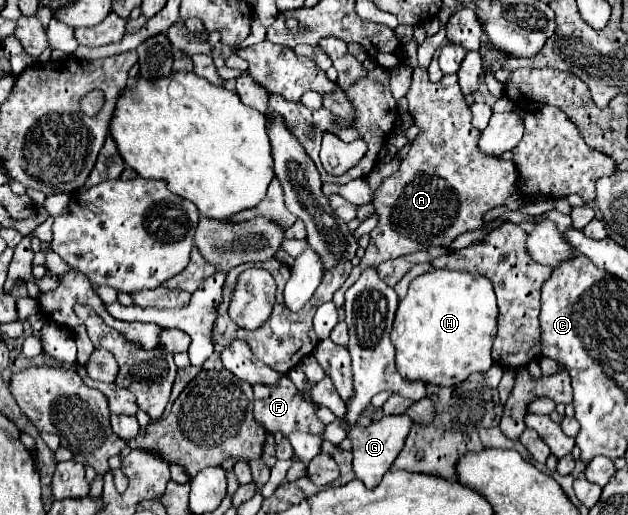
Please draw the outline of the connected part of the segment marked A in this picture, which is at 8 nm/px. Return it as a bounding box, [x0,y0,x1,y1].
[334,67,518,308]

